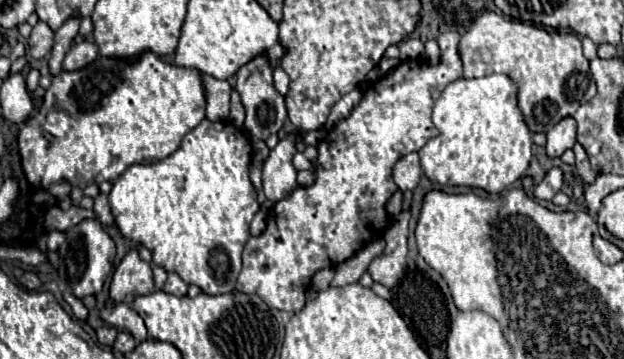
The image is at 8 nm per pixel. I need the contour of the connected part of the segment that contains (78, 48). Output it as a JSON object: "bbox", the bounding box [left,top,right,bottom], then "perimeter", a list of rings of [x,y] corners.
{"bbox":[64,39,98,71],"perimeter":[[[78,39],[70,47],[70,51],[68,51],[66,59],[64,59],[64,71],[84,69],[84,65],[92,63],[96,57],[98,57],[98,47],[88,39]]]}

